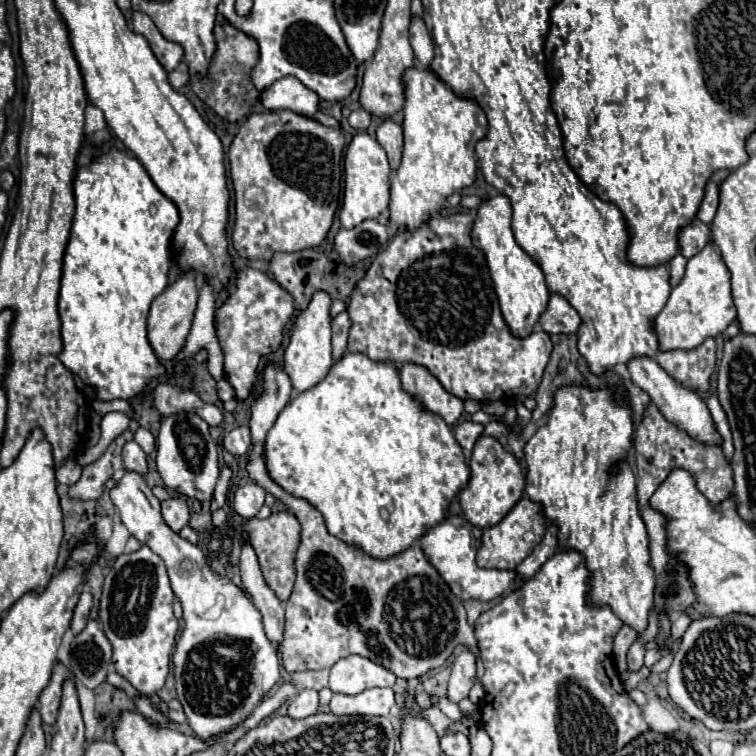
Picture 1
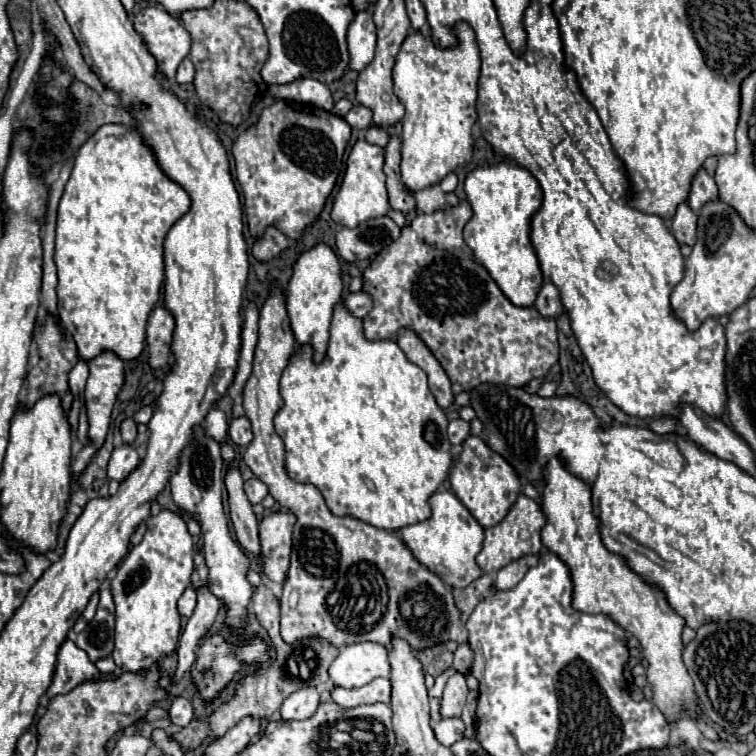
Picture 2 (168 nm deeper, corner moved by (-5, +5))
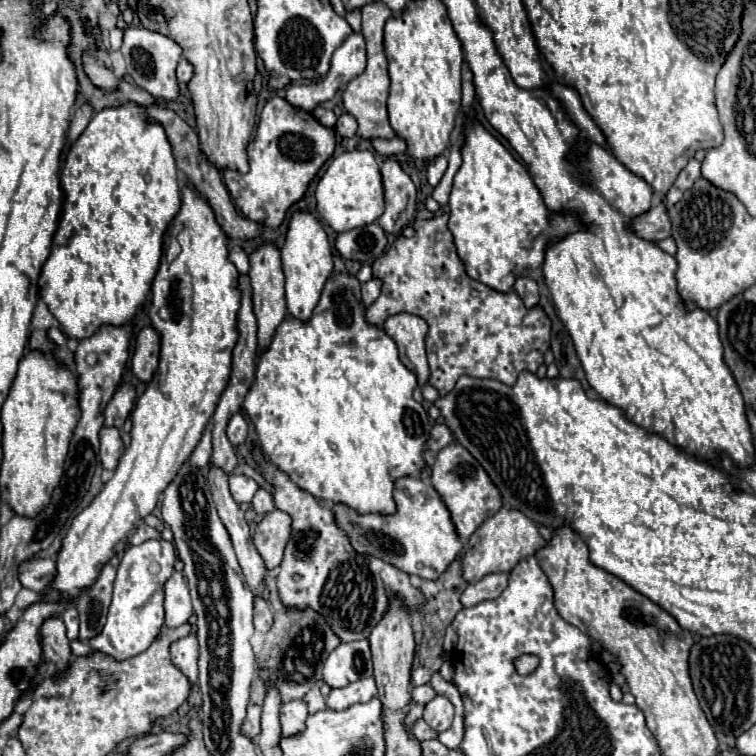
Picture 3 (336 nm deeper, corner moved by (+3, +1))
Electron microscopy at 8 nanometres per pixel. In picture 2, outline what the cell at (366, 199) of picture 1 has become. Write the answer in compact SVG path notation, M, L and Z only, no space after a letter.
M368 141L354 143L354 147L348 155L348 161L346 161L346 173L344 173L342 185L336 191L334 203L332 203L330 217L336 223L354 229L362 221L368 221L374 217L384 217L390 211L388 195L386 195L386 175L382 171L382 165L384 165L384 149L382 147L372 145Z

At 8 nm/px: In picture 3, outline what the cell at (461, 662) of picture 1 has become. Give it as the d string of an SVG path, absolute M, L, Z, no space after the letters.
M436 695L430 703L426 703L424 721L426 721L432 729L436 729L438 733L446 731L446 729L452 725L452 719L454 719L454 705L450 703L448 697Z

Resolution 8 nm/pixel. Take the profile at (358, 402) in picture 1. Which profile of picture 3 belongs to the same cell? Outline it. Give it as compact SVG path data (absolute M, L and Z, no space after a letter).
M334 273L328 279L328 285L322 291L320 303L316 305L312 319L308 323L302 323L294 317L286 317L282 321L282 325L276 329L276 335L272 337L272 343L268 347L268 351L264 355L258 357L258 367L256 367L256 381L250 389L250 393L244 399L244 409L250 417L250 421L254 423L254 429L258 433L258 441L262 445L262 451L268 455L268 459L272 463L276 463L284 473L288 473L288 477L304 491L308 491L310 495L324 499L324 501L332 501L332 503L344 503L350 509L354 509L360 515L368 515L368 513L380 513L380 515L392 515L396 513L396 501L394 501L394 483L402 477L410 477L410 475L420 475L422 469L426 467L426 461L422 457L422 453L426 451L426 441L430 439L430 431L432 431L432 421L428 417L428 411L412 399L412 391L416 387L416 375L412 371L408 371L400 359L398 359L398 349L396 343L378 327L372 327L366 323L364 319L364 305L360 301L360 283L356 277L350 275L338 275Z

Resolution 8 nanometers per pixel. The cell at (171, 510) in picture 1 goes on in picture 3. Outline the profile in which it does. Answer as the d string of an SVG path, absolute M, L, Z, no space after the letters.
M148 539L142 545L129 546L118 565L114 595L108 609L108 621L102 633L90 641L94 651L106 653L116 661L130 659L146 651L164 625L164 585L174 573L176 549L164 539Z

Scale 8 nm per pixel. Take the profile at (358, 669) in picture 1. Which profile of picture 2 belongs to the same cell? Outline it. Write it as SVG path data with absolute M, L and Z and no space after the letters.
M380 643L346 645L330 665L330 679L336 687L358 689L376 677L390 677L388 651Z

